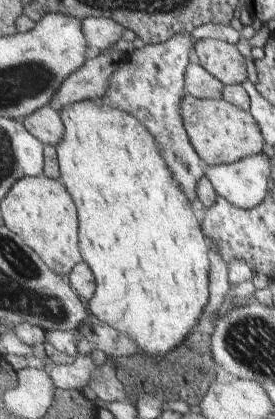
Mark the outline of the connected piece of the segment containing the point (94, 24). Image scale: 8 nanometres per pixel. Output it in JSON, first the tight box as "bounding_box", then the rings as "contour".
{"bounding_box":[84,16,125,50],"contour":[[[102,16],[84,19],[84,36],[92,50],[107,50],[122,39],[125,29],[114,18]]]}

